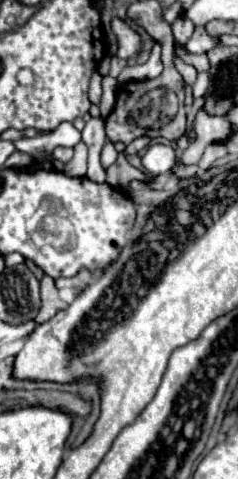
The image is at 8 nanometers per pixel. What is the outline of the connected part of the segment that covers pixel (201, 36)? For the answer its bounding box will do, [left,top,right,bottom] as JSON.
[184,27,218,53]

